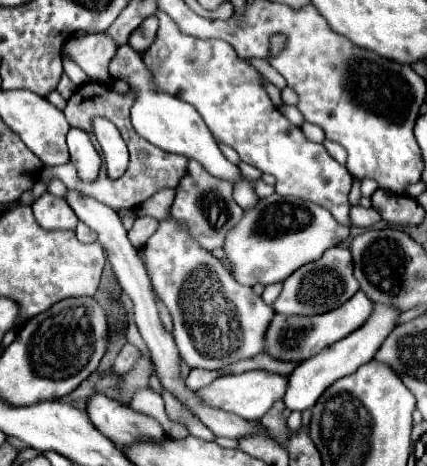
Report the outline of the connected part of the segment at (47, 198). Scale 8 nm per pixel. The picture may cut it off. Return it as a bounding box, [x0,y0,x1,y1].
[33,193,77,229]

